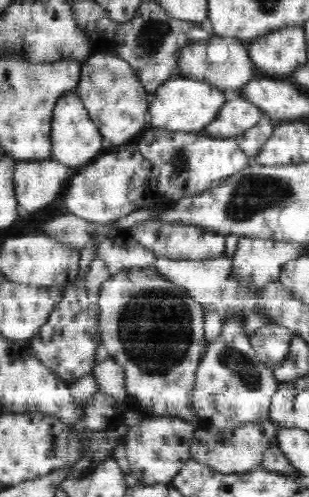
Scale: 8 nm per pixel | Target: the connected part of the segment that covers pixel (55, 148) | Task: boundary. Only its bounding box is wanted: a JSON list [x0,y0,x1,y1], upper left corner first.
[52,88,103,166]

